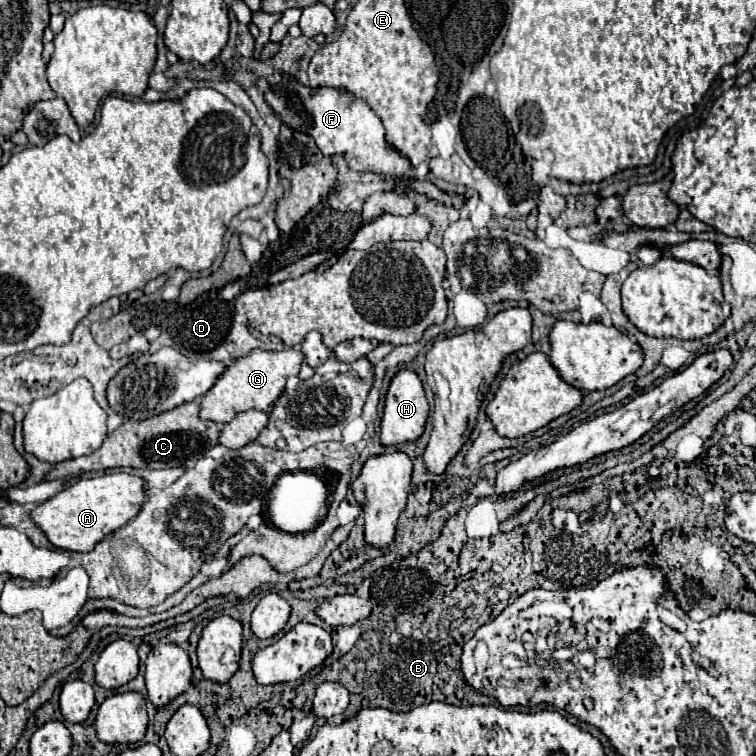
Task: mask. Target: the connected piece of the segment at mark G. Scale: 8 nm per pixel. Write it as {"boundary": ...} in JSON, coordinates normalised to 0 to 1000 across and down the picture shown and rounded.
{"boundary":[[[393,459],[374,462],[374,464],[345,464],[337,462],[329,470],[308,478],[300,491],[287,501],[287,507],[266,525],[266,552],[271,557],[284,560],[303,560],[313,546],[343,541],[351,544],[366,533],[372,525],[377,507],[382,499],[396,496],[401,483],[401,467]]]}

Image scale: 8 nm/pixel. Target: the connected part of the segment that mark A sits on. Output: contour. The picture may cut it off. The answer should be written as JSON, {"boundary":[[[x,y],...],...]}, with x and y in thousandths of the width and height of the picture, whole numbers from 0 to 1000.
{"boundary":[[[142,626],[94,639],[73,657],[49,668],[41,684],[73,724],[86,729],[120,729],[139,708],[181,684],[192,660],[192,634],[171,626]]]}

